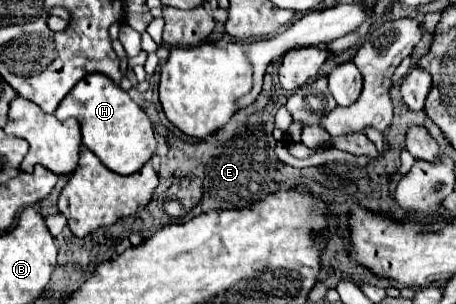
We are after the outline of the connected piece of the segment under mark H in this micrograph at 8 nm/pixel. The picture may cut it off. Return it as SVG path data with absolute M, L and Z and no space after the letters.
M94 73L80 79L72 91L62 99L56 113L58 119L74 117L82 127L84 145L112 171L120 175L130 175L138 171L156 149L154 131L148 115L130 99L126 91L122 91L116 83L112 83L106 75Z

